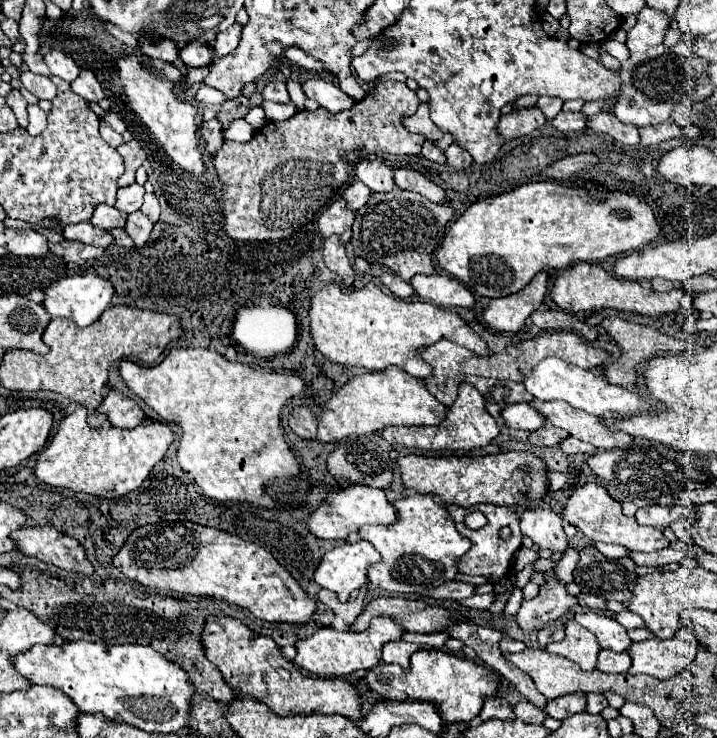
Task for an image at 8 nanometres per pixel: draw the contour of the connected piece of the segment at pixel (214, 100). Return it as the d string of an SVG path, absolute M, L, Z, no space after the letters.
M202 86L196 93L195 102L202 105L220 105L229 99L219 90L208 86Z

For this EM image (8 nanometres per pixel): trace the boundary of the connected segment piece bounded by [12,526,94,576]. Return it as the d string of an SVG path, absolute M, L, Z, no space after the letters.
M52 526L20 528L14 530L12 536L14 536L16 550L22 552L24 556L34 556L42 562L84 576L90 576L94 572L92 564L84 554L84 548L74 538L58 532Z

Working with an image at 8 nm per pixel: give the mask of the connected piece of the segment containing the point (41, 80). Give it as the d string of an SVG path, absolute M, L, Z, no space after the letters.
M24 70L20 80L24 88L32 92L38 100L52 100L56 96L56 86L48 76L40 76L40 74L32 74L30 70Z

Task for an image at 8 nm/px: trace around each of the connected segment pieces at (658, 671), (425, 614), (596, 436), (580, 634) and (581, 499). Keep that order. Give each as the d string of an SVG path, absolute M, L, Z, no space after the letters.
M678 628L670 640L650 638L644 642L632 642L628 654L632 658L630 674L648 674L658 680L666 680L682 672L694 662L698 640L692 630Z
M380 596L372 598L366 604L366 610L348 626L350 632L362 632L368 630L368 622L376 616L386 616L386 618L396 618L396 622L406 630L406 632L438 632L452 622L456 622L456 612L438 608L438 606L428 606L420 600L410 600L410 598L398 598L398 596Z
M532 400L530 402L544 418L548 424L554 424L562 430L566 430L570 436L592 444L598 450L612 450L612 448L624 448L624 444L630 444L632 438L624 432L610 430L608 426L602 424L600 418L586 414L582 410L570 408L562 400Z
M568 620L564 640L548 644L546 652L564 656L564 658L576 662L582 670L594 670L600 646L598 646L598 640L594 638L594 634L590 634L588 630L578 626L574 620Z
M588 482L582 486L576 486L572 494L568 496L562 518L572 524L576 530L580 530L586 538L596 540L596 542L606 542L606 544L618 544L628 550L640 550L640 552L654 552L660 548L666 548L670 542L662 536L658 528L652 526L640 526L634 518L626 518L622 514L622 506L610 498L606 488L596 482Z

